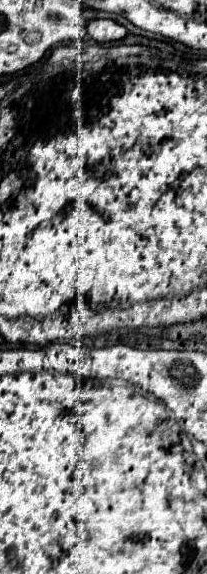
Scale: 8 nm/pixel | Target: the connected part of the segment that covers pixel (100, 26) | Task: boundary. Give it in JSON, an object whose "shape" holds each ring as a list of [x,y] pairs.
{"shape":[[[92,19],[88,23],[88,35],[98,41],[98,43],[104,43],[104,41],[116,41],[116,39],[122,39],[126,35],[126,29],[112,21],[112,19]]]}

